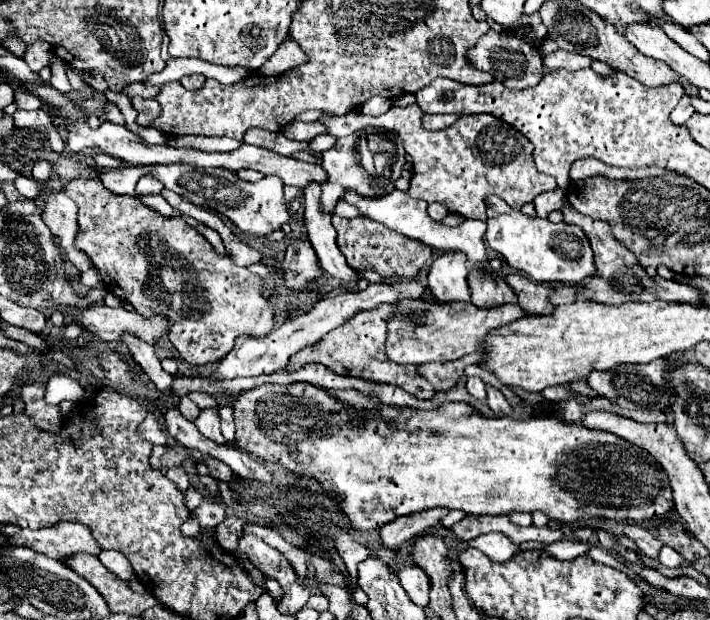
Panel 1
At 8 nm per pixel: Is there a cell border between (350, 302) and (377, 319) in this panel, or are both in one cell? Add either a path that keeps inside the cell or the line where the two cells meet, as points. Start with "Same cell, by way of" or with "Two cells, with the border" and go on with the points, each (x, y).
Two cells, with the border (326, 334), (343, 325), (345, 321), (352, 319), (353, 315), (356, 315), (359, 311), (373, 310), (383, 303), (395, 305)

